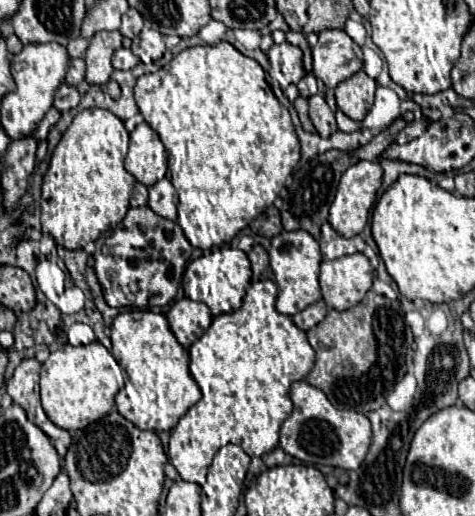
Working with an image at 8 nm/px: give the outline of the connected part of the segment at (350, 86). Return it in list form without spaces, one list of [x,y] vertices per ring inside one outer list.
[[[365,71],[355,73],[353,77],[341,81],[335,87],[337,107],[353,121],[361,121],[373,105],[375,87],[377,87],[375,81],[371,77],[367,77]]]

